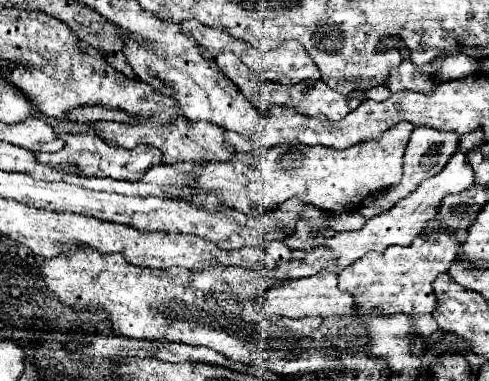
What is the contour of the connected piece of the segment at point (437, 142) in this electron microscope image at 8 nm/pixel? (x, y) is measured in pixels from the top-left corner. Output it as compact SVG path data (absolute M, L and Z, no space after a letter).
M415 128L413 134L411 134L411 140L407 144L407 150L405 150L405 156L403 156L403 178L397 186L393 188L387 188L383 190L381 194L373 196L371 200L383 208L389 208L393 206L397 200L405 198L411 194L411 190L415 190L419 186L419 182L423 182L425 178L431 178L435 174L439 174L443 170L443 166L447 164L449 156L457 150L457 144L459 144L459 136L453 134L453 130L431 130L431 128Z

